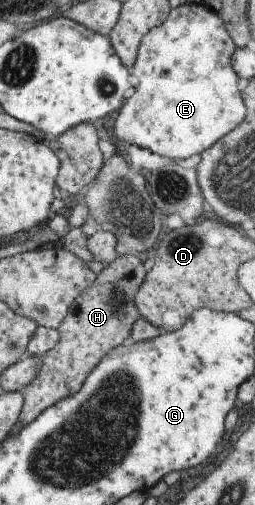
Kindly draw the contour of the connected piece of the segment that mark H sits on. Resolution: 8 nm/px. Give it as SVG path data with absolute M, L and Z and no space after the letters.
M132 253L118 255L95 274L94 282L75 298L69 312L57 326L57 343L41 356L41 367L23 390L23 405L16 429L34 420L45 408L55 405L67 394L75 393L85 376L110 350L129 341L129 332L139 312L133 303L133 294L144 280L142 262Z

